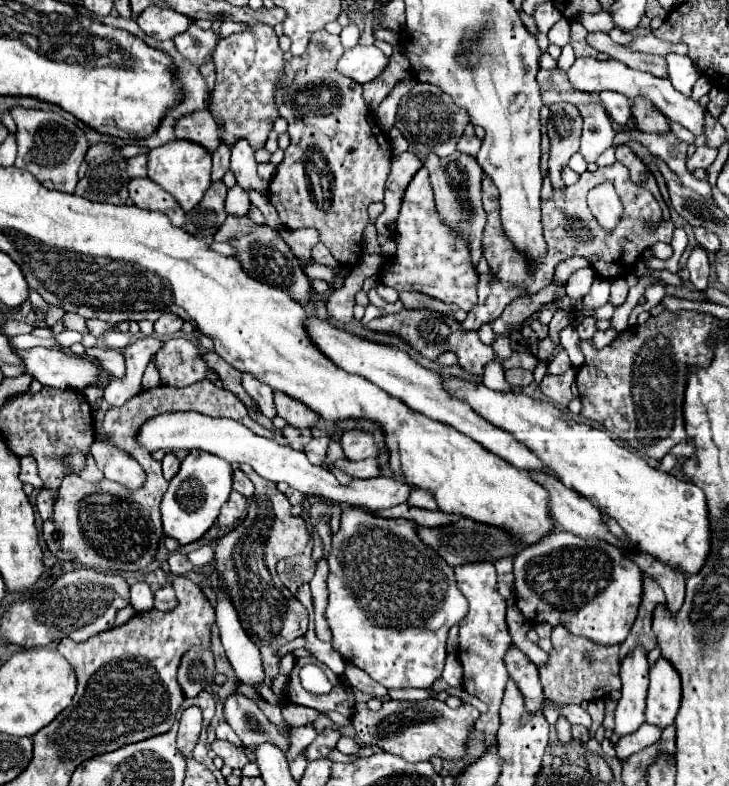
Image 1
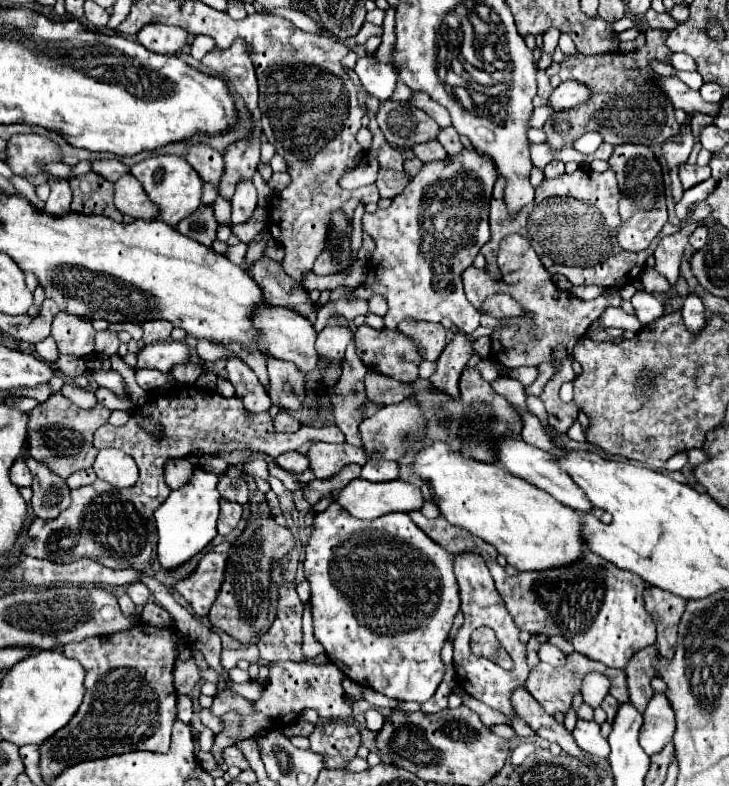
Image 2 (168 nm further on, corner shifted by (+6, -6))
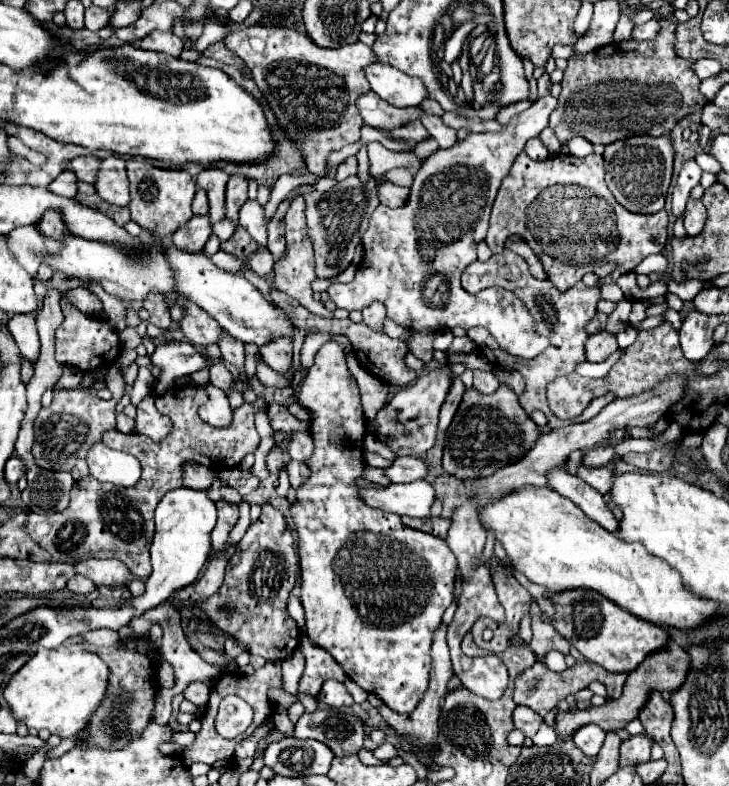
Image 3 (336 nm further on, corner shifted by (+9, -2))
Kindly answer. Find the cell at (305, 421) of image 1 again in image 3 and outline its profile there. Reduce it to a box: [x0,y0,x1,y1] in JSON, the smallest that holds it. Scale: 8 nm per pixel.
[261,339,291,373]

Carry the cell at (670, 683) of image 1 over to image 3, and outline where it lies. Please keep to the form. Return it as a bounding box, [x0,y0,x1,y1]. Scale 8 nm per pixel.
[621,735,655,763]

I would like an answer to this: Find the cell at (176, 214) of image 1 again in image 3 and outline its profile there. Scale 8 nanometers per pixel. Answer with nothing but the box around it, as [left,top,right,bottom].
[95,155,129,207]

